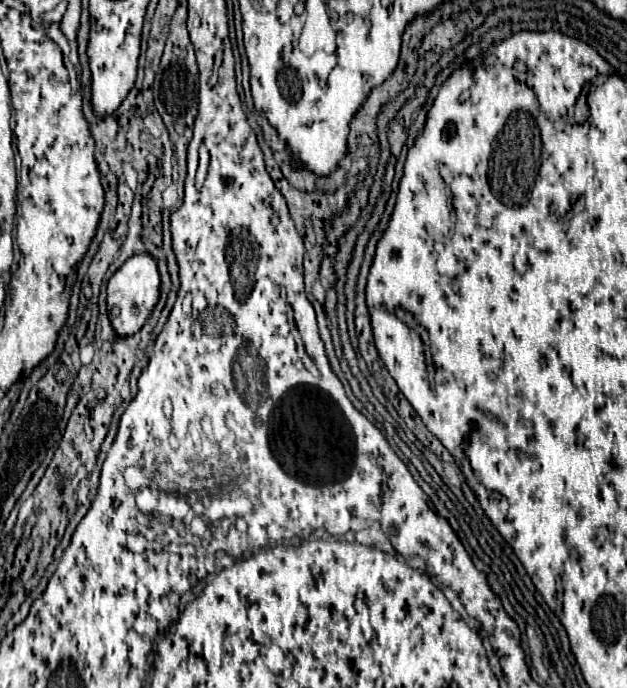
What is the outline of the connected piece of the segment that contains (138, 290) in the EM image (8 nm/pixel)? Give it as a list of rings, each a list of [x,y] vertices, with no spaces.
[[[147,252],[131,256],[111,276],[111,280],[107,284],[107,304],[109,304],[109,308],[113,308],[113,306],[119,306],[121,308],[119,316],[111,318],[111,324],[113,324],[113,328],[115,328],[117,334],[125,336],[125,334],[135,334],[135,332],[141,330],[141,326],[151,316],[151,310],[153,310],[153,306],[159,300],[159,286],[161,286],[161,276],[159,276],[157,262]]]

